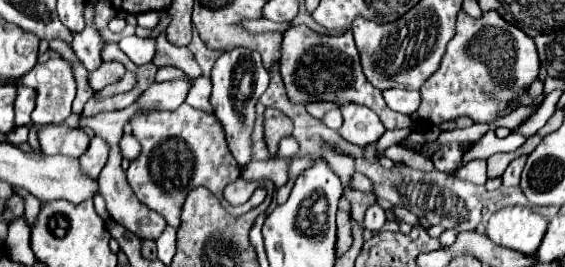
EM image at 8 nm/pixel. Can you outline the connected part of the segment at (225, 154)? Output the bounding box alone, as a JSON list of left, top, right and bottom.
[127,105,267,227]

